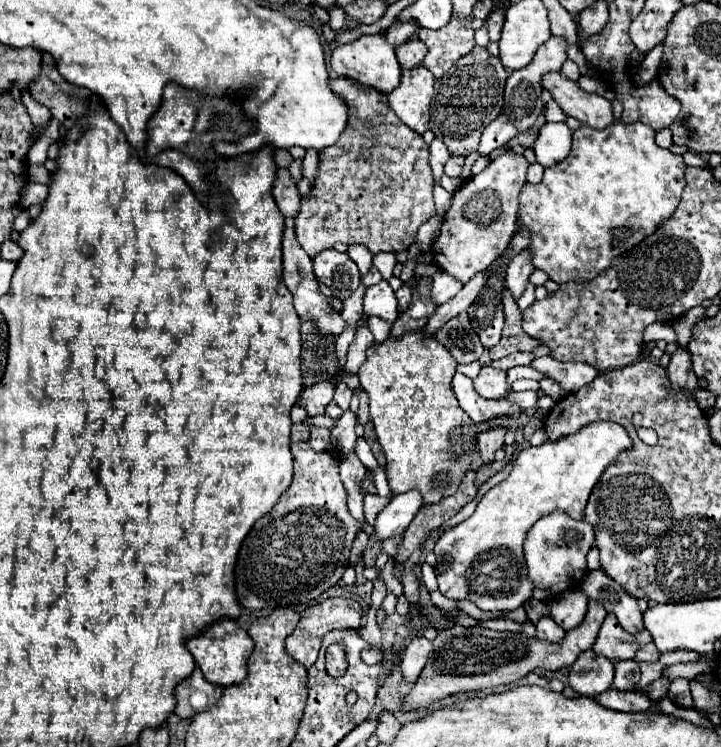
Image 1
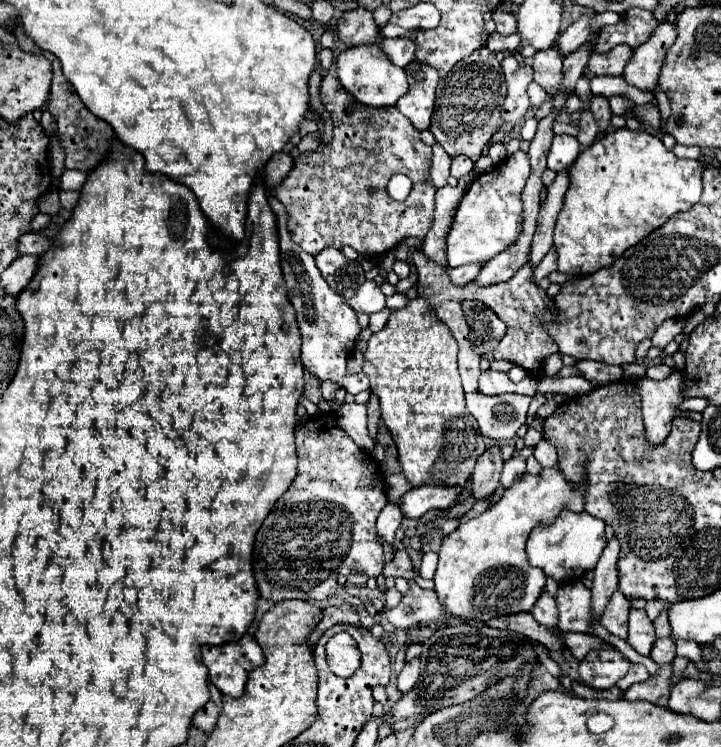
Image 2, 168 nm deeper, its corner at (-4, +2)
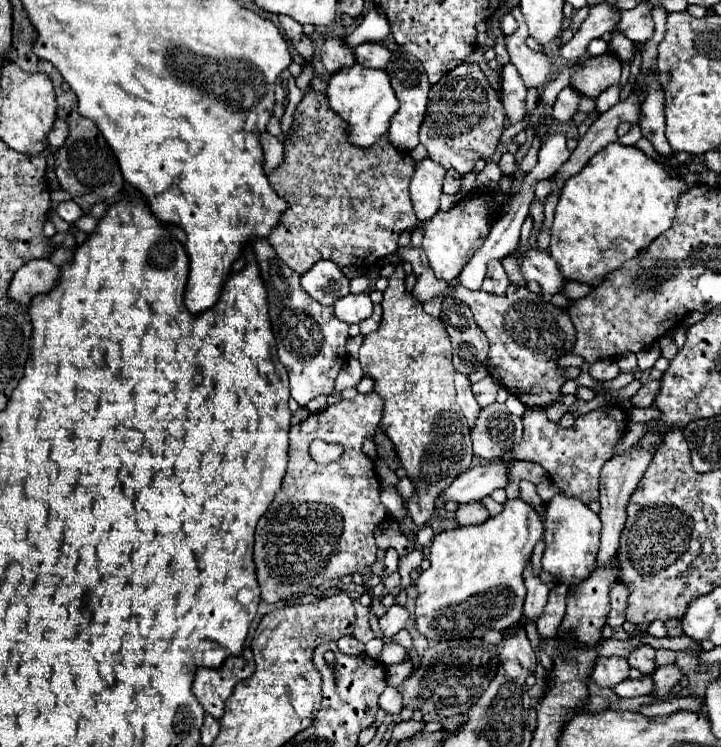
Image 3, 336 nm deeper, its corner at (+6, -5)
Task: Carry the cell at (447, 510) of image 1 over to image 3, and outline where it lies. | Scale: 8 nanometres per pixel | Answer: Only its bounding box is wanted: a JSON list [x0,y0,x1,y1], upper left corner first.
[398,551,422,595]

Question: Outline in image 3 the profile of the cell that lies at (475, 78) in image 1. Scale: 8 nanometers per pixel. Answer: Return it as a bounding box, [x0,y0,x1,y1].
[420,63,504,173]

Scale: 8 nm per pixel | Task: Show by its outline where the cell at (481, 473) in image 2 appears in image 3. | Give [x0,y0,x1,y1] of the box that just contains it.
[456,501,488,525]

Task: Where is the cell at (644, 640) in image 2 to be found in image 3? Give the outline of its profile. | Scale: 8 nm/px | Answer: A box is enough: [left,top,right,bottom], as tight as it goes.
[626,645,656,675]

